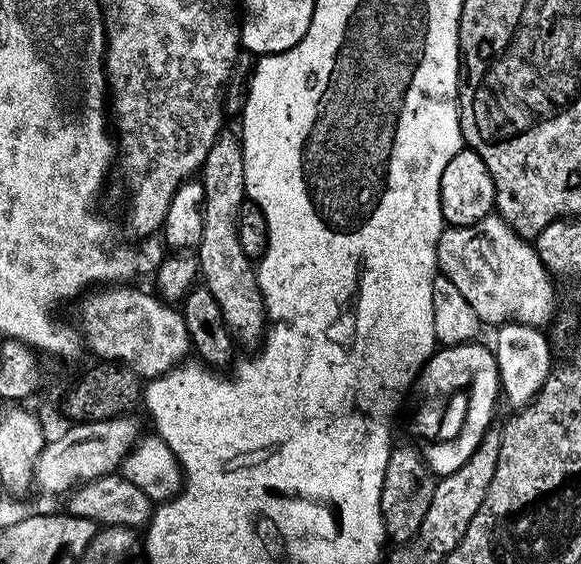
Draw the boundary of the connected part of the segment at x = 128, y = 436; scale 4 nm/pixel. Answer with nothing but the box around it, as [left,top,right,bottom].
[35,415,141,495]

